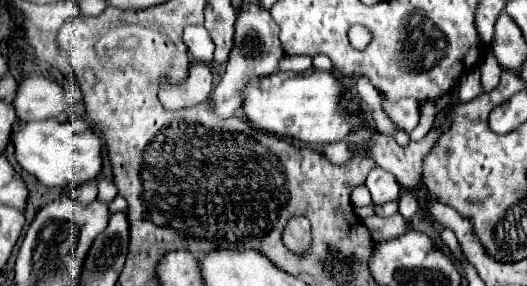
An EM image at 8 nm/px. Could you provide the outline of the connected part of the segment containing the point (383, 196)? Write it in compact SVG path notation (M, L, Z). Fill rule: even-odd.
M375 167L365 181L367 189L371 191L373 205L383 205L387 201L395 201L401 195L401 185L393 179L389 171L383 171L381 167Z

